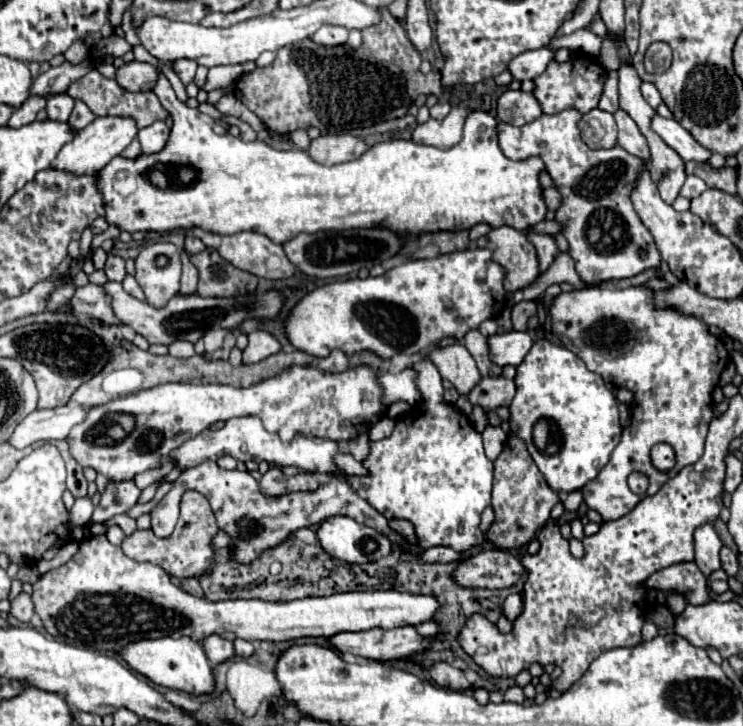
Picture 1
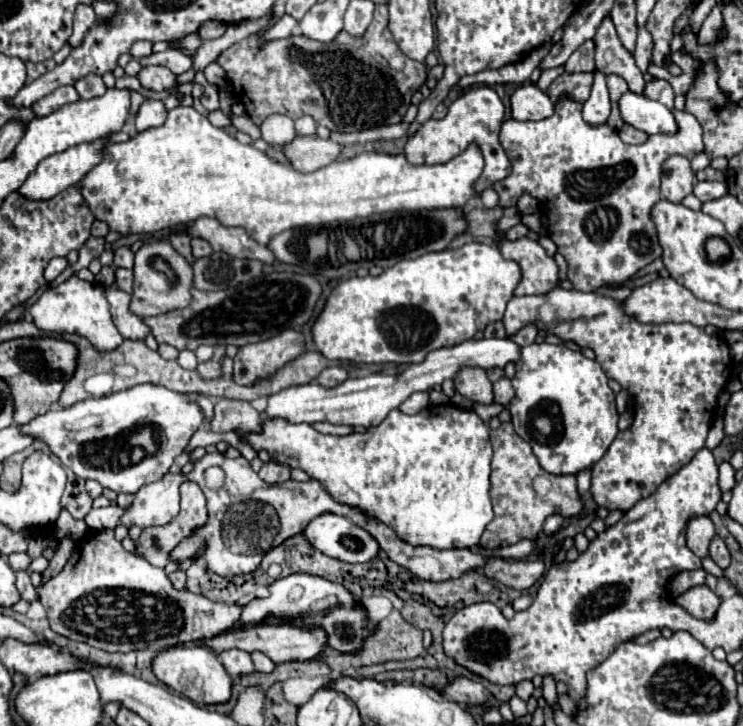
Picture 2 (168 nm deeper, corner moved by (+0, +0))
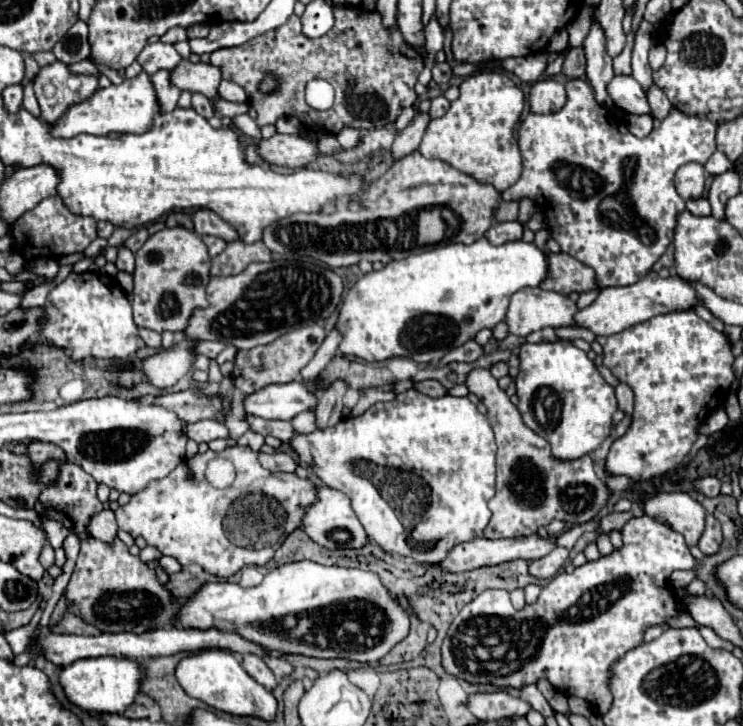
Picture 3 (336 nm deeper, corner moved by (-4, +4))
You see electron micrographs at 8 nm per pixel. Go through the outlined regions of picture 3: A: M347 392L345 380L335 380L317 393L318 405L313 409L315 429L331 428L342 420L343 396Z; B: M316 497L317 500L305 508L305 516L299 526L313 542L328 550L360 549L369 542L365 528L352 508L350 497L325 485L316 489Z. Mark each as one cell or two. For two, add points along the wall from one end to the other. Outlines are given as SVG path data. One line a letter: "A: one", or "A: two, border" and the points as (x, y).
A: one
B: one

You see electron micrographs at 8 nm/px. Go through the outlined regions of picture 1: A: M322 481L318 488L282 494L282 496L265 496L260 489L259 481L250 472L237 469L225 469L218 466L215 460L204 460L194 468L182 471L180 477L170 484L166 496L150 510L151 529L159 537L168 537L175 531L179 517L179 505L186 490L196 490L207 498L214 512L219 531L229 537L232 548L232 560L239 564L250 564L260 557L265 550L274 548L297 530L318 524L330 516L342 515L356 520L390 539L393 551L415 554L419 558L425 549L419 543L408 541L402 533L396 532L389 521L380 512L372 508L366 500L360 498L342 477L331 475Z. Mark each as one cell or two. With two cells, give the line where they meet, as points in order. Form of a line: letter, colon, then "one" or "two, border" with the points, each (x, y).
A: one

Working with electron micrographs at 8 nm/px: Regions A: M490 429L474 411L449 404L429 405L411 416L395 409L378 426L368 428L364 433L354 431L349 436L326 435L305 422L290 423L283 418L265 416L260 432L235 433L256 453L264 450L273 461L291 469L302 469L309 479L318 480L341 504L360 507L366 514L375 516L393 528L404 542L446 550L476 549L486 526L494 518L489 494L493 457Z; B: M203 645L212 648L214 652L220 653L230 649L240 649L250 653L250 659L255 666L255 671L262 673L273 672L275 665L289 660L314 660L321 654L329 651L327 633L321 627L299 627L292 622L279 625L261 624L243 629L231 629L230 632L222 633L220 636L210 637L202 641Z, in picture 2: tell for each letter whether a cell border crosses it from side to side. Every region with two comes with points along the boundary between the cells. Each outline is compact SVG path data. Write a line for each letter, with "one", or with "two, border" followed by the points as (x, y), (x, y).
A: one
B: two, border (249, 652), (260, 651), (275, 664)

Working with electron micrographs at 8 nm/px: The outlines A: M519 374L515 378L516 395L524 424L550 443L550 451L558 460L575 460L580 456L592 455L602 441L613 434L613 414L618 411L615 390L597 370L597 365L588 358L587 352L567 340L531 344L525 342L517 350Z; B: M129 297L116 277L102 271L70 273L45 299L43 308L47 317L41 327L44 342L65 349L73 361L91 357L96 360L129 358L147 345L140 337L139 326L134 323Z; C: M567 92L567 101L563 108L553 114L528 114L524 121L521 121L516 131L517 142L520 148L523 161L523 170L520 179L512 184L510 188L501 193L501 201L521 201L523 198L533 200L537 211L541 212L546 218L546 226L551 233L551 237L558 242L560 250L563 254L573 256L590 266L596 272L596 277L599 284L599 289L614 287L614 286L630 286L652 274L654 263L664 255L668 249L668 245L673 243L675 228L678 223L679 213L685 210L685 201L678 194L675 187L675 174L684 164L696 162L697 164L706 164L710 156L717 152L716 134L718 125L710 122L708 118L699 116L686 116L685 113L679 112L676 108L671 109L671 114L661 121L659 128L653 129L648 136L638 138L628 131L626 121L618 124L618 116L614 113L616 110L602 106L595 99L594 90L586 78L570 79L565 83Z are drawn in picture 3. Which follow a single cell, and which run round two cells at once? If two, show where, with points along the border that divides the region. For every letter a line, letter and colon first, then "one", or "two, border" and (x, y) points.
A: one
B: one
C: one

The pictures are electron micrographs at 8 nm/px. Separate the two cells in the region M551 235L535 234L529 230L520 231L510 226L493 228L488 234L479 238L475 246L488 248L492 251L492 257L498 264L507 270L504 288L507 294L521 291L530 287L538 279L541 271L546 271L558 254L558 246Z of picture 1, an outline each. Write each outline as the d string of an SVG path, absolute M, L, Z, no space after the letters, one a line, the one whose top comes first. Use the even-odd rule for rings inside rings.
M510 226L493 228L475 246L490 249L493 259L507 270L507 294L530 287L541 274L538 253L525 231Z
M529 230L525 231L528 239L536 248L536 253L538 253L538 258L541 265L541 271L546 271L548 266L554 261L554 256L558 254L558 246L556 246L556 241L551 237L551 235L546 234L535 234Z

